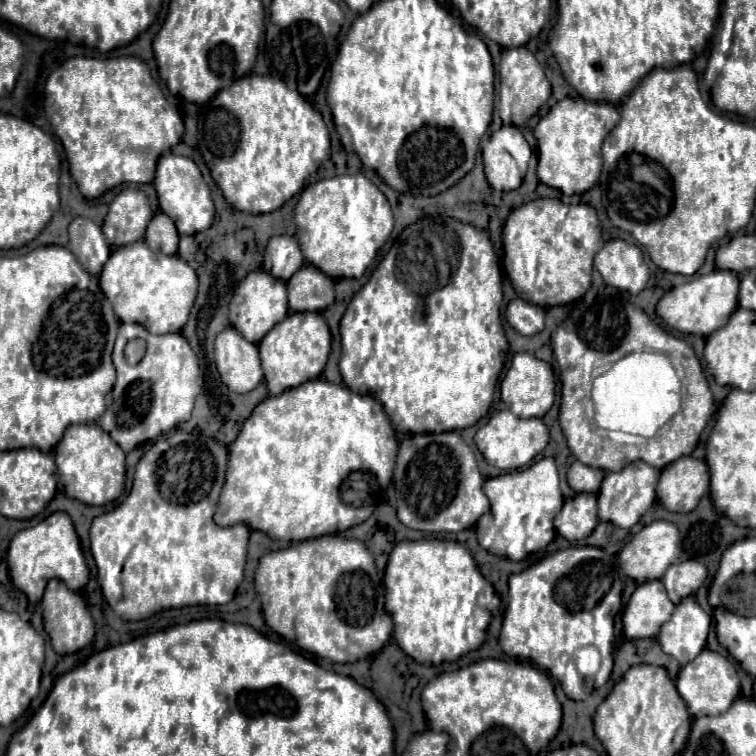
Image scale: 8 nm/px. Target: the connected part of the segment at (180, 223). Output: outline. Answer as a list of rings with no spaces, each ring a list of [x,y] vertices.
[[[165,152],[157,160],[157,172],[155,172],[153,186],[157,190],[161,210],[167,216],[171,216],[179,234],[197,234],[197,232],[207,230],[213,224],[215,208],[213,208],[213,200],[211,200],[211,192],[201,176],[197,164],[191,158]]]

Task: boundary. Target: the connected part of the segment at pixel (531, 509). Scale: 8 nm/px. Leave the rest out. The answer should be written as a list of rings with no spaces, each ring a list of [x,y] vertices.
[[[541,458],[525,470],[489,478],[483,484],[483,492],[491,502],[491,510],[479,518],[475,532],[487,552],[519,562],[527,554],[545,548],[555,538],[553,518],[563,506],[555,458]]]

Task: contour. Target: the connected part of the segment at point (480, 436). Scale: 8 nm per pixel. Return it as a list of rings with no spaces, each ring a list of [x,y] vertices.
[[[501,410],[493,414],[491,420],[485,426],[481,426],[475,434],[475,444],[481,450],[483,458],[491,466],[501,470],[517,470],[527,466],[527,462],[531,462],[547,446],[547,440],[549,440],[549,432],[541,418],[525,420],[525,418],[517,418],[509,410]]]

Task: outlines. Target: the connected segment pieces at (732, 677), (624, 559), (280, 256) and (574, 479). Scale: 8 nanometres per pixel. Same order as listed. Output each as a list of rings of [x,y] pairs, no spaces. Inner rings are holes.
[[[703,650],[691,664],[685,664],[679,670],[677,682],[675,682],[681,698],[685,700],[691,716],[717,716],[723,714],[731,702],[739,696],[739,676],[735,666],[721,654]]]
[[[655,520],[647,524],[641,532],[637,532],[619,552],[619,568],[623,574],[633,578],[635,582],[643,584],[649,580],[659,580],[671,564],[677,562],[679,558],[679,546],[681,546],[681,536],[679,530],[673,522],[665,520]]]
[[[273,236],[265,250],[265,262],[263,268],[279,278],[289,280],[303,264],[303,254],[293,236]]]
[[[573,462],[567,472],[567,482],[575,492],[599,492],[599,486],[605,478],[605,472],[591,468],[583,462]]]

